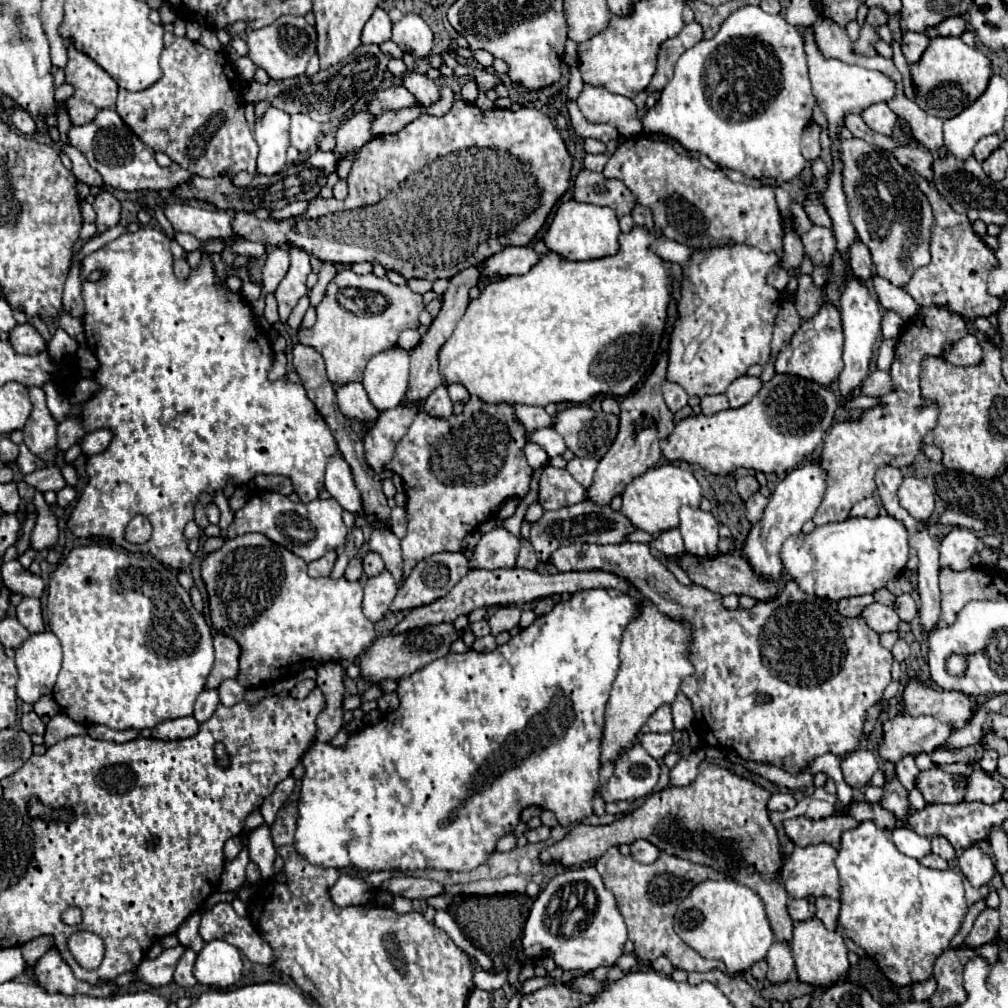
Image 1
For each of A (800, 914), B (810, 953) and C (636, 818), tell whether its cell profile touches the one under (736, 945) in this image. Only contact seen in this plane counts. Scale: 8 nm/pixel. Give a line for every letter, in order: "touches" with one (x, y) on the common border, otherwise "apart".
A: apart
B: apart
C: touches (759, 897)

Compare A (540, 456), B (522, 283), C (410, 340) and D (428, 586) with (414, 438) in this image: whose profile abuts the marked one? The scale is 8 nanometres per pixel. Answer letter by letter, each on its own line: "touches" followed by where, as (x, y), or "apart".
A: touches (526, 459)
B: touches (490, 402)
C: apart
D: touches (429, 557)

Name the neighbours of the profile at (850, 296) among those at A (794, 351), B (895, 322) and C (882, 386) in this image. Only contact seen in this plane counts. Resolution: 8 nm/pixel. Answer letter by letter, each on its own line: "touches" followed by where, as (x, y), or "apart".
A: touches (843, 345)
B: touches (880, 325)
C: touches (865, 378)

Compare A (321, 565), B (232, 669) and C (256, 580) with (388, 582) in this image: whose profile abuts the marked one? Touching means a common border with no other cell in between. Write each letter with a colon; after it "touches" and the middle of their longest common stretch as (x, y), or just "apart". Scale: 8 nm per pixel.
A: apart
B: apart
C: touches (362, 607)

